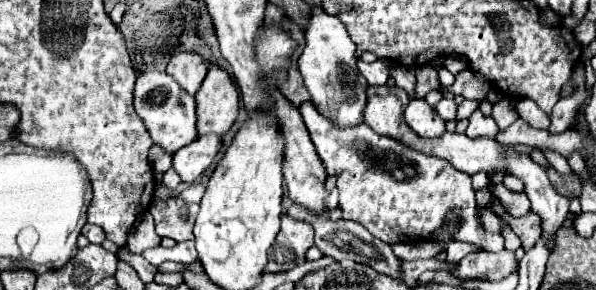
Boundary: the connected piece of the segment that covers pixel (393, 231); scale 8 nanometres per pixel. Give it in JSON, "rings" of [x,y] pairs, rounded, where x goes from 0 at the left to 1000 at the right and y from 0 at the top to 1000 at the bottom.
{"rings":[[[520,352],[503,366],[503,393],[547,600],[564,607],[567,710],[577,759],[607,772],[648,841],[668,841],[718,828],[735,786],[745,786],[748,745],[762,731],[768,745],[768,800],[758,807],[758,828],[805,848],[805,862],[815,869],[846,862],[846,814],[815,800],[805,766],[785,600],[768,593],[742,545],[715,538],[654,469],[631,462],[611,421],[587,441],[560,428],[560,448],[554,455],[554,414],[530,386]]]}

